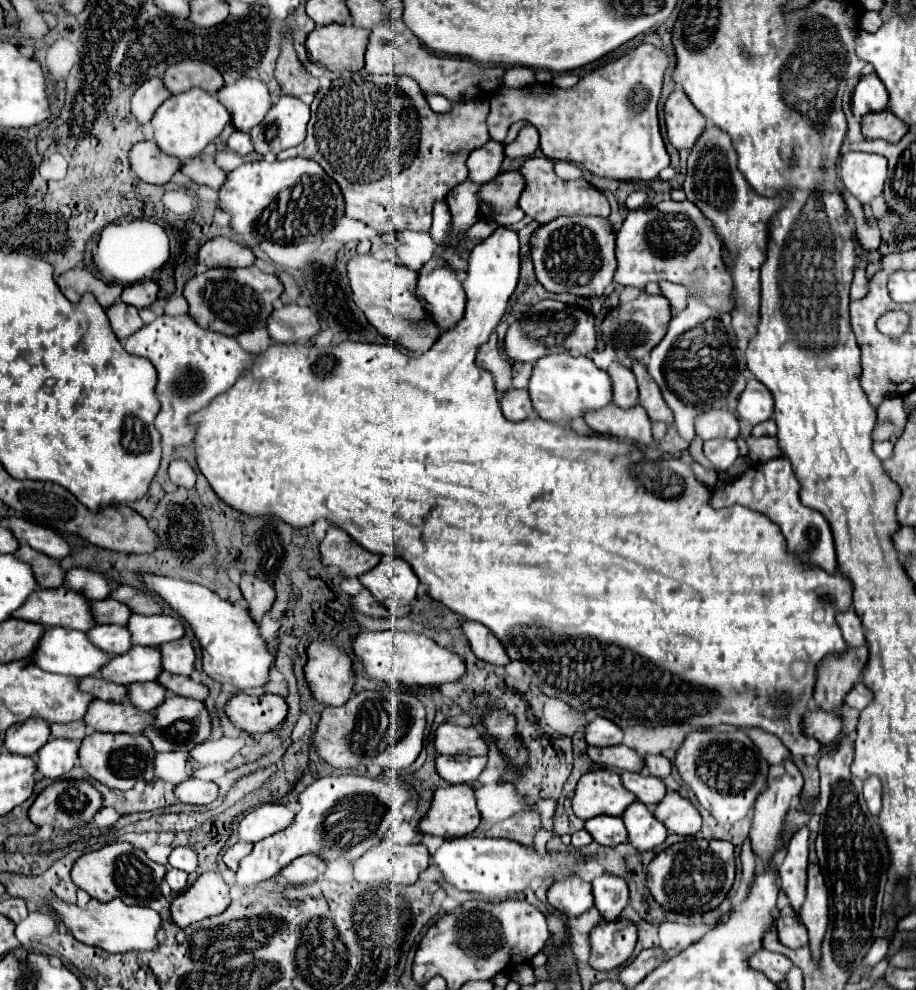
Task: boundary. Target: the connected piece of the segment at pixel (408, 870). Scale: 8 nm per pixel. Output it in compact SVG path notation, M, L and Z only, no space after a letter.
M383 840L353 862L353 880L361 884L413 884L429 866L423 844L399 846Z

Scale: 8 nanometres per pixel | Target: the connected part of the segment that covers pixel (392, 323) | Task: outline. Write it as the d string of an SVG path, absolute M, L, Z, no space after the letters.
M357 254L347 264L347 276L353 290L353 300L363 310L369 324L379 334L393 340L401 348L407 348L411 352L427 352L443 334L443 330L431 320L431 316L425 312L415 294L417 286L415 270L409 270L407 266L389 260L379 262L369 254L367 256Z

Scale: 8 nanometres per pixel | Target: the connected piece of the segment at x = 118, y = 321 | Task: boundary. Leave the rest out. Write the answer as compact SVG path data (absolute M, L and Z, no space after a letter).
M117 300L111 308L107 308L107 316L111 322L111 328L115 330L115 336L125 342L127 336L137 332L143 326L143 320L139 316L139 310L131 304L125 304L123 300Z

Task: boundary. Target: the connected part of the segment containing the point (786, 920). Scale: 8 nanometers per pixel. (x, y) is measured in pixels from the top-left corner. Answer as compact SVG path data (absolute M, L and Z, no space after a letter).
M785 906L779 912L775 926L777 926L777 934L779 934L781 944L785 944L789 948L803 948L809 944L807 928L801 924L797 912L791 906Z

